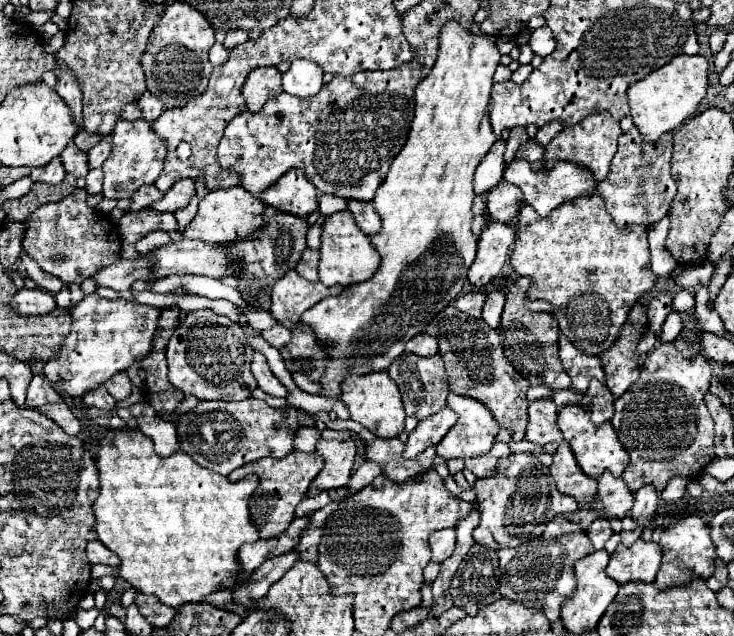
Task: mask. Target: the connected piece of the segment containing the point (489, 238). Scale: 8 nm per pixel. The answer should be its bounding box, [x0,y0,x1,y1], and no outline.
[468,221,514,287]

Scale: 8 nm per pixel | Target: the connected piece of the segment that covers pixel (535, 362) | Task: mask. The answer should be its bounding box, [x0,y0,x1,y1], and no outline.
[498,279,572,391]

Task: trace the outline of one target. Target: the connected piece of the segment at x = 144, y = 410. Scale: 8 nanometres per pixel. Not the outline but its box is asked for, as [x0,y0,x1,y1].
[130,401,180,457]

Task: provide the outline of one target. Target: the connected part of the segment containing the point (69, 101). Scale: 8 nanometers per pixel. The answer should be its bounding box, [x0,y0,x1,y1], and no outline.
[54,67,82,129]

